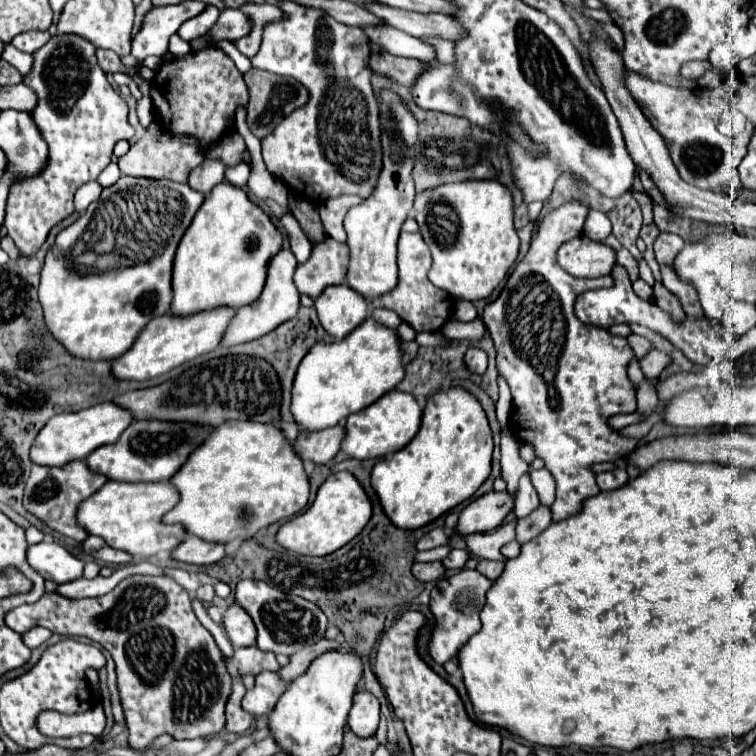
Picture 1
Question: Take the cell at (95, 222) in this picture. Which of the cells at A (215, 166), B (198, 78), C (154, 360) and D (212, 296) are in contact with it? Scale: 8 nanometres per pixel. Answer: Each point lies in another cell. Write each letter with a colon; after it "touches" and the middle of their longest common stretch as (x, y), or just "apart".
A: touches (196, 189)
B: touches (155, 178)
C: touches (140, 332)
D: touches (176, 251)

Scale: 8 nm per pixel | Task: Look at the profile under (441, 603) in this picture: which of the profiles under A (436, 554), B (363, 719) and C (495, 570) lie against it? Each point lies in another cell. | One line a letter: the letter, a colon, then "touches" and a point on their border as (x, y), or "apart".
A: apart
B: apart
C: touches (484, 575)

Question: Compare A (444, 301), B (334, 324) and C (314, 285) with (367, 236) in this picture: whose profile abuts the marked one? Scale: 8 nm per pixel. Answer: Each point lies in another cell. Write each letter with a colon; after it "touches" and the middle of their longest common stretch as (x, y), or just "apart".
A: touches (397, 270)
B: touches (358, 293)
C: touches (348, 262)

